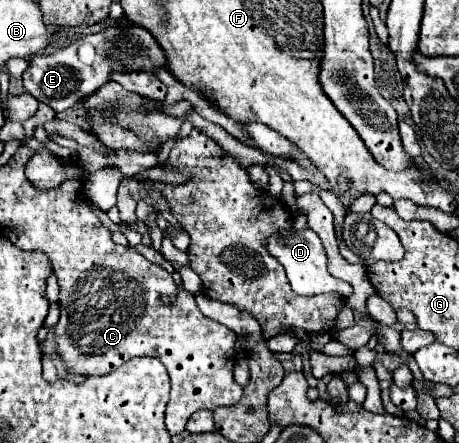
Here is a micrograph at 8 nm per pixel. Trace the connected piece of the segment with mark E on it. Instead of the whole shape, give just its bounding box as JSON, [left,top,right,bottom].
[23,17,167,111]

